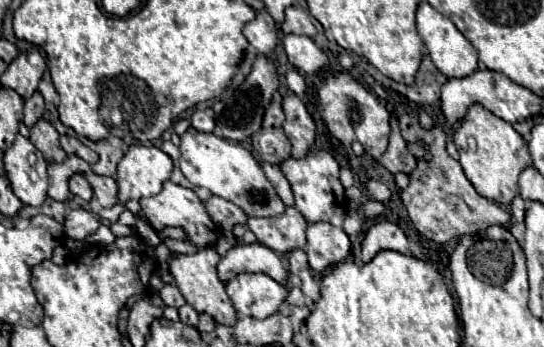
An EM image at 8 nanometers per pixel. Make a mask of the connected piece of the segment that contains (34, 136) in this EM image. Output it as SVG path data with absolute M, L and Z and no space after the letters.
M39 119L33 127L31 127L31 143L43 153L43 157L49 161L49 163L61 163L67 155L65 151L59 147L59 133L55 131L55 127L45 121L45 119Z

